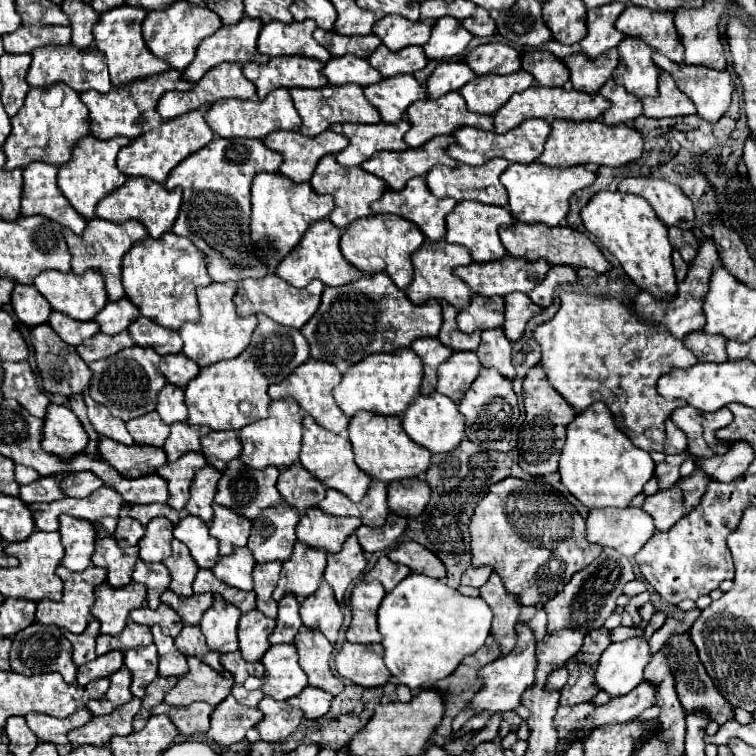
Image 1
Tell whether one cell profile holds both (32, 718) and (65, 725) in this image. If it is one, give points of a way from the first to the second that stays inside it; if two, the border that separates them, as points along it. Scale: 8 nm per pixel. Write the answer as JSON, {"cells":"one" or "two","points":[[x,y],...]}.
{"cells":"one","points":[[48,726]]}

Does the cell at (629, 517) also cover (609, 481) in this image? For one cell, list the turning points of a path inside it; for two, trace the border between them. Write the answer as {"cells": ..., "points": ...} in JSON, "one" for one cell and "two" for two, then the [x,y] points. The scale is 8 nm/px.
{"cells":"two","points":[[590,510],[606,508],[624,509],[625,507],[629,506]]}

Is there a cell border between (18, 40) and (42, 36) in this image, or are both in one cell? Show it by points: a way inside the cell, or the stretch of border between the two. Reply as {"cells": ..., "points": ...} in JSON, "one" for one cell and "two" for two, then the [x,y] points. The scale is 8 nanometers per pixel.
{"cells":"one","points":[[24,47]]}

